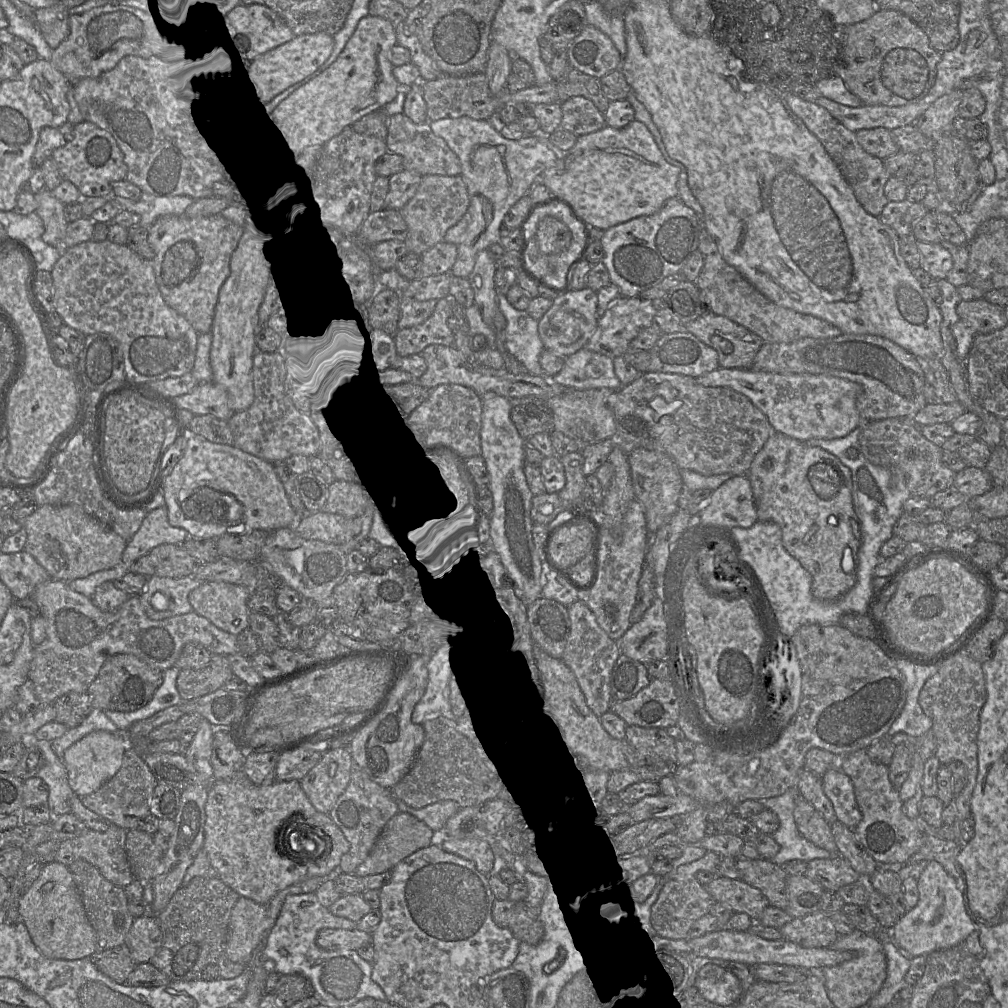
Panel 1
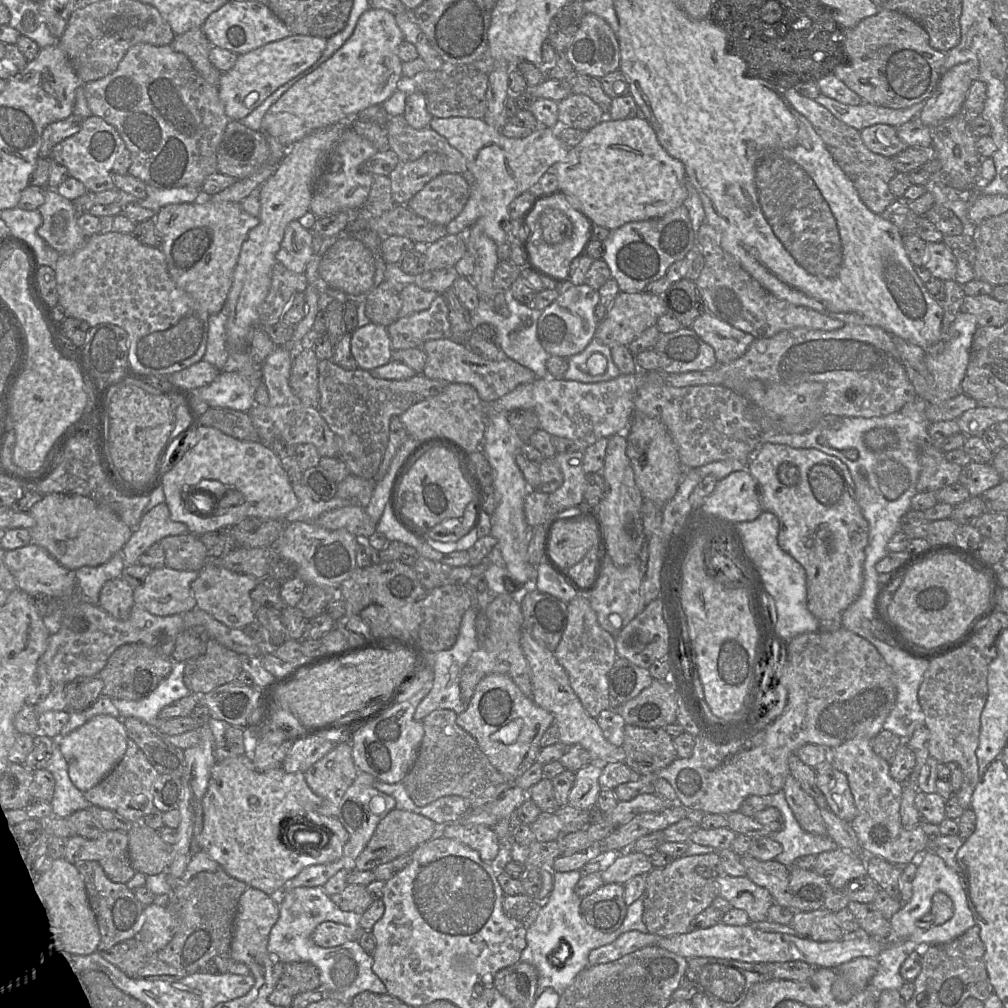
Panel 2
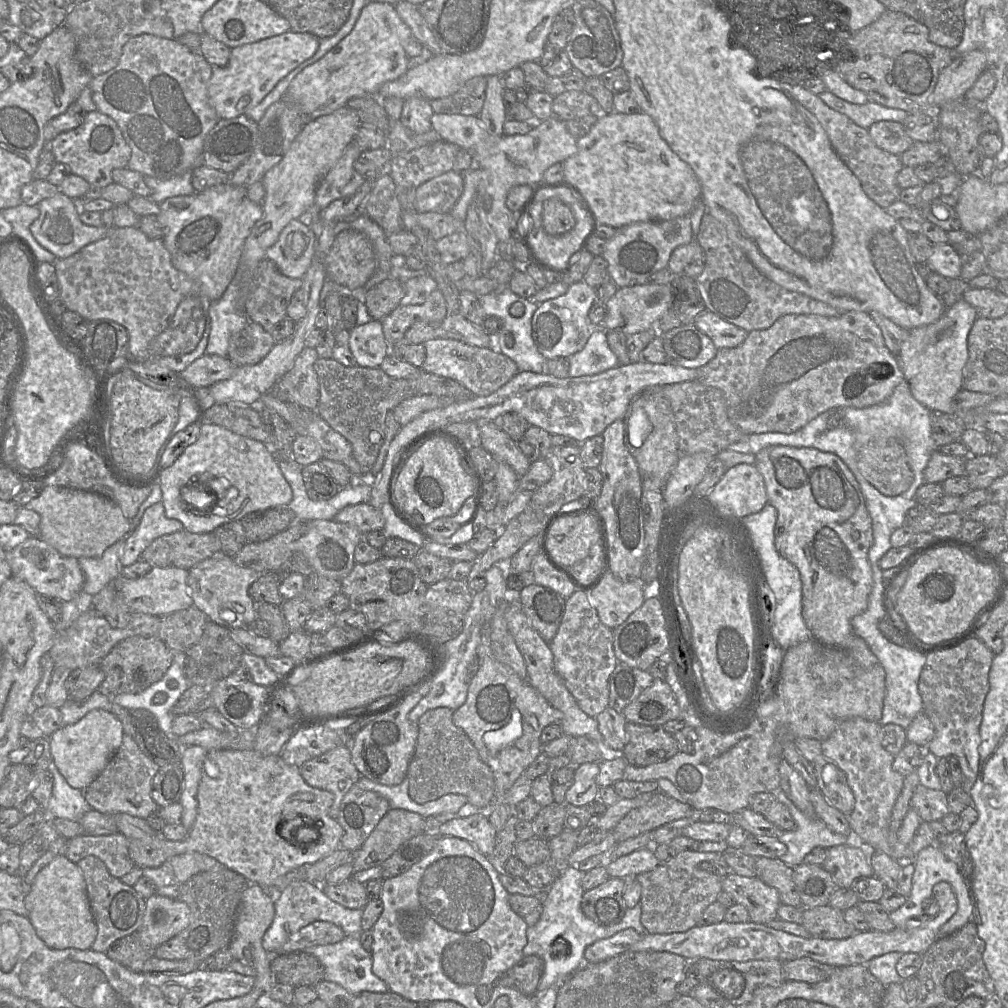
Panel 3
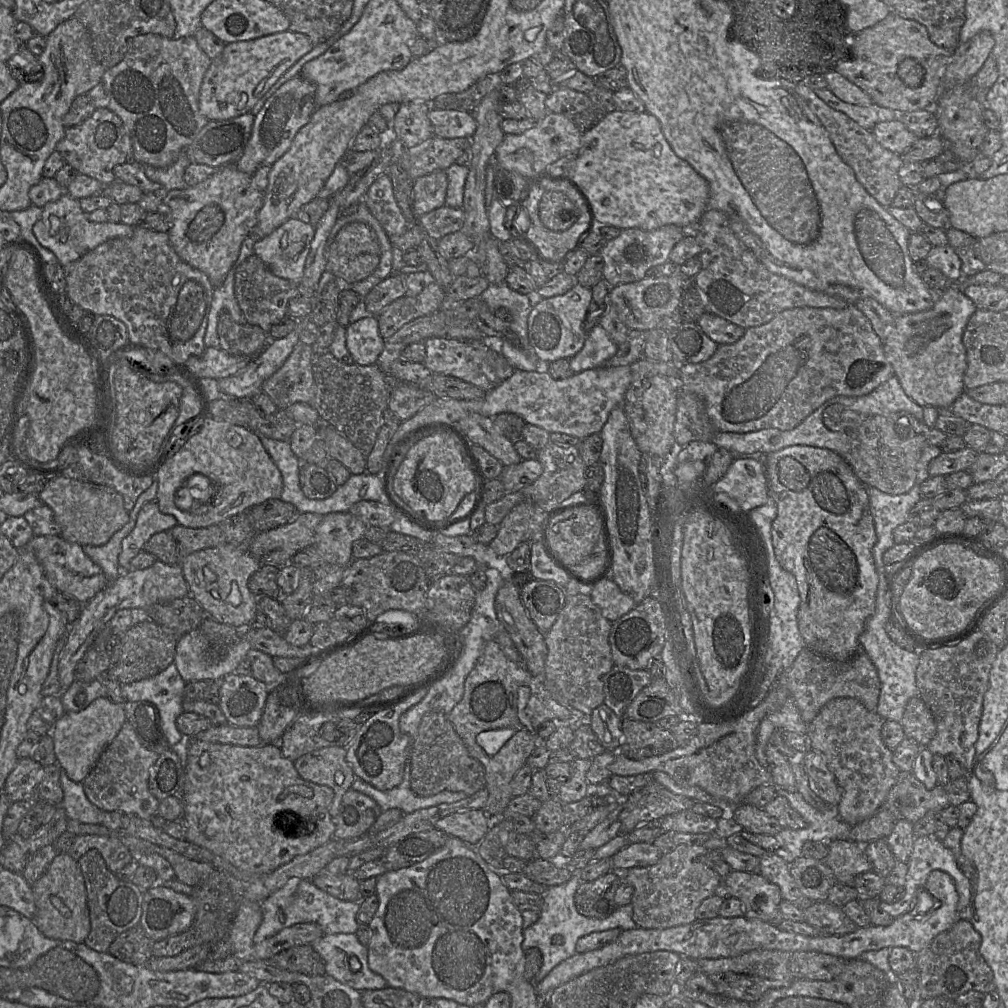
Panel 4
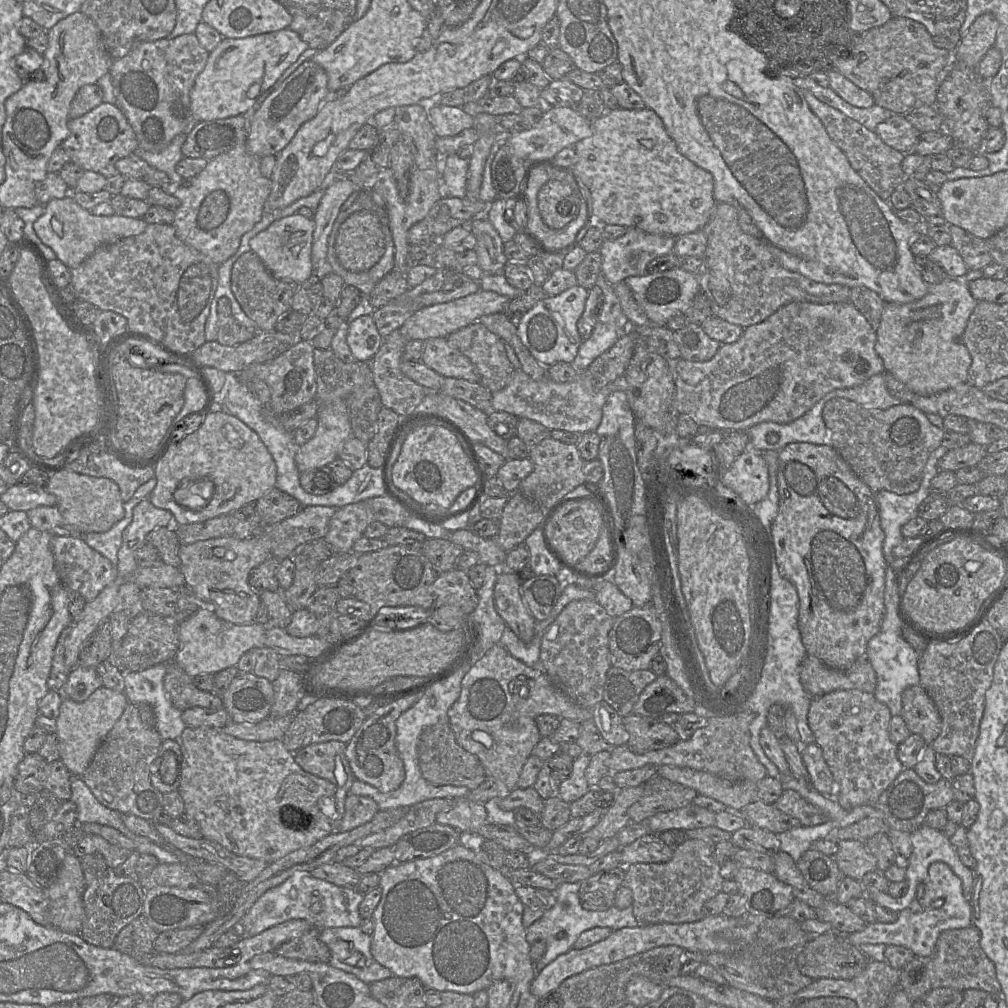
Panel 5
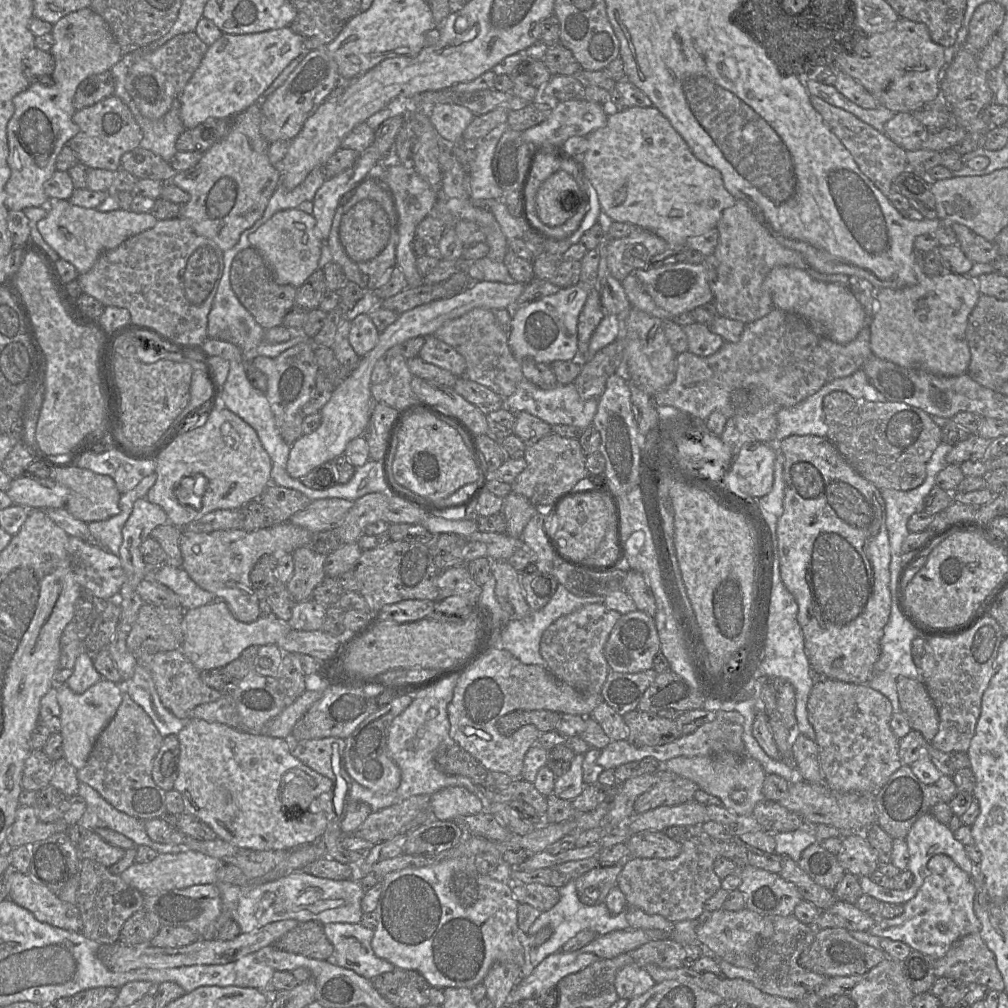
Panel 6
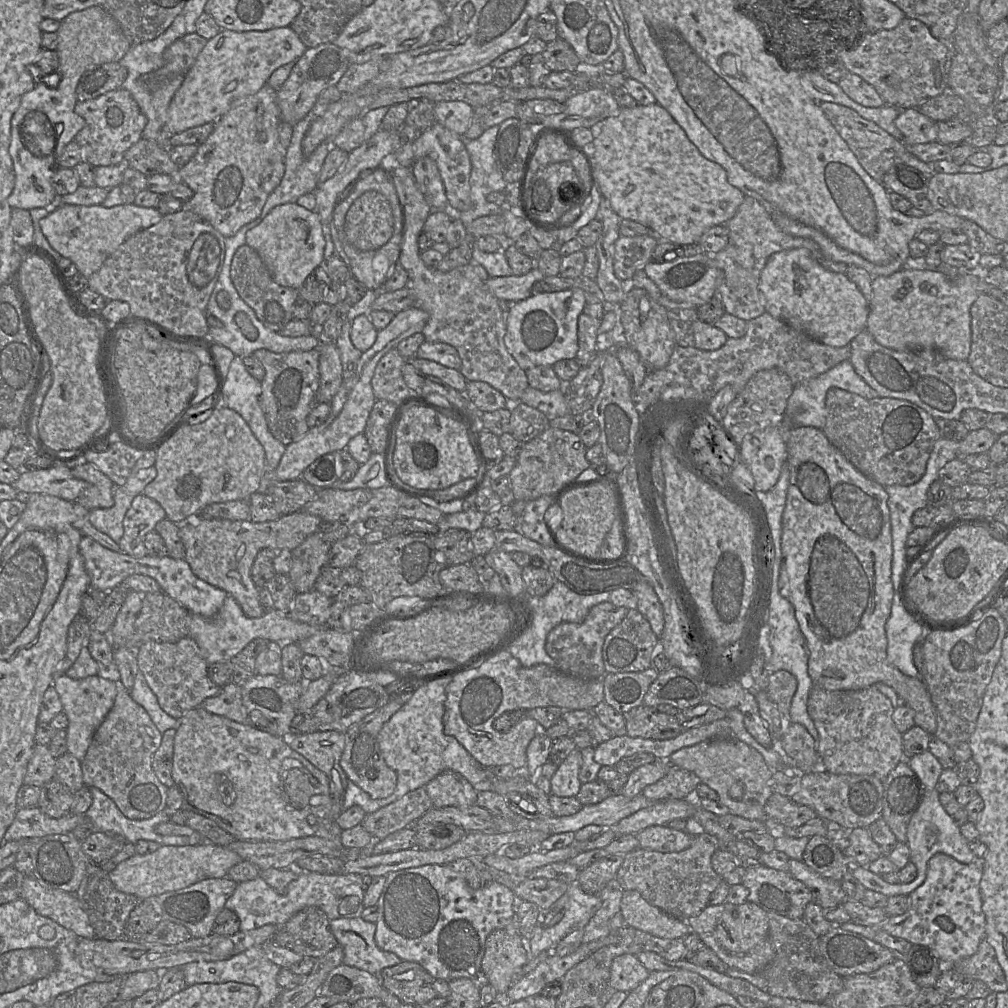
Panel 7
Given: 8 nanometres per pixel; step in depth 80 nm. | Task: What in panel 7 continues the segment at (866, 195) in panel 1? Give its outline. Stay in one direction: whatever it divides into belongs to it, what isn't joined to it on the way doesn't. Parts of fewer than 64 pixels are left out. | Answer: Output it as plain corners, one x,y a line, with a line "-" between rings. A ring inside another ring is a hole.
817,102
834,128
845,140
865,171
876,181
882,183
886,172
895,164
901,163
907,146
903,141
880,128
877,124
861,117
856,111
832,102

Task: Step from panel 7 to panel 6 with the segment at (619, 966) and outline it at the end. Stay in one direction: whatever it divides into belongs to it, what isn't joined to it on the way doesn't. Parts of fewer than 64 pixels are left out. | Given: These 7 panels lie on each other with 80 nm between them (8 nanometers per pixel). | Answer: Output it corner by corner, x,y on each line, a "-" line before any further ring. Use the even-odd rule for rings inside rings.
635,964
621,968
615,978
615,987
619,997
628,1000
644,994
655,984
647,970

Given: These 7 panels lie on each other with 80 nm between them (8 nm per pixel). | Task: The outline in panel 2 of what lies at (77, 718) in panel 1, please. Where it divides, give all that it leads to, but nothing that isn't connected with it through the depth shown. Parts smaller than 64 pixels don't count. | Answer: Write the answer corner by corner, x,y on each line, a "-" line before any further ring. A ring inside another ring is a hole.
98,676
79,677
64,687
66,711
81,712
92,706
102,695
103,681

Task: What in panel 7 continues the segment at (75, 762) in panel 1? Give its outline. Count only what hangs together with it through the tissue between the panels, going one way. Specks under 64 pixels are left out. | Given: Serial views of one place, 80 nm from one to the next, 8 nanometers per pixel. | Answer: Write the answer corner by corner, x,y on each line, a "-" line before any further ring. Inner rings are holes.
109,673
72,679
66,674
57,675
53,685
63,705
63,712
68,717
67,752
82,761
85,757
93,735
113,707
117,690
115,681

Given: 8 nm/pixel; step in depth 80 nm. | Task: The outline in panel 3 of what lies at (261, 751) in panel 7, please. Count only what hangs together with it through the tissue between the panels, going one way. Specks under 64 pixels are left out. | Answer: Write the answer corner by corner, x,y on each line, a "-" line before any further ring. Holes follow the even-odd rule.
212,749
212,750
209,750
202,764
202,777
198,787
197,801
198,801
197,817
195,819
193,827
191,828
190,831
188,831
187,836
183,840
170,841
162,837
160,833
156,833
155,836
144,837
140,839
128,839
129,856
134,862
135,866
139,868
146,868
146,867
156,868
163,865
165,862
167,862
169,858
173,856
185,854
188,852
199,852
216,859
219,863
221,863
228,869
244,876
249,881
250,884
257,884
263,888
268,888
268,887
272,887
274,885
274,882
278,878
290,873
291,871
299,869
299,868
304,868
304,866
312,865
318,862
319,860
332,854
334,851
336,851
340,847
341,838
344,834
344,830
342,826
339,824
339,822
328,815
328,811
334,802
334,794
329,791
314,788
308,785
306,781
304,781
303,777
301,776
299,767
285,763
281,755
263,755
255,751
254,749
249,749
249,750
-
298,792
306,792
311,794
311,801
298,799
298,794
297,794
-
297,818
303,818
304,825
305,825
304,827
306,827
307,829
317,831
319,833
319,837
317,838
317,835
314,834
312,836
309,836
309,839
312,840
311,842
300,843
300,842
296,842
293,839
294,835
292,834
292,831
291,831
290,839
287,840
286,838
284,838
281,835
284,825
290,822
291,820
295,820

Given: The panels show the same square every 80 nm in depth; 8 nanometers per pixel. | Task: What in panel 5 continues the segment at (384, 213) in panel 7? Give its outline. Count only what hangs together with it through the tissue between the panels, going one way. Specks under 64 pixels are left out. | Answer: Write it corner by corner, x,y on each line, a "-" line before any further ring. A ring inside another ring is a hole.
371,210
351,214
340,226
335,242
339,264
351,272
368,271
385,251
380,218

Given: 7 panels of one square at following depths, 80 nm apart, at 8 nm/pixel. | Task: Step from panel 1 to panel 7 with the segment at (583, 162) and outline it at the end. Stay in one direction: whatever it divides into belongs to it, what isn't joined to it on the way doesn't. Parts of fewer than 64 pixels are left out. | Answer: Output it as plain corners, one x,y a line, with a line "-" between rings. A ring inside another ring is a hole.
657,102
621,108
617,115
594,126
597,126
594,139
585,153
601,196
609,200
621,219
646,226
660,240
680,246
696,243
708,229
733,218
746,197
728,182
725,169
705,158
670,113

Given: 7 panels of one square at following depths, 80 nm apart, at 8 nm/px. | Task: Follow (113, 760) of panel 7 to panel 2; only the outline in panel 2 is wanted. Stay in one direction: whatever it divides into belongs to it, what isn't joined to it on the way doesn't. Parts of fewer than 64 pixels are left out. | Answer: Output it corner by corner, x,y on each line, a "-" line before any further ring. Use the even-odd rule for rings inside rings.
128,738
123,759
99,784
84,792
84,797
93,806
114,811
133,823
140,823
155,808
152,786
158,775
144,753

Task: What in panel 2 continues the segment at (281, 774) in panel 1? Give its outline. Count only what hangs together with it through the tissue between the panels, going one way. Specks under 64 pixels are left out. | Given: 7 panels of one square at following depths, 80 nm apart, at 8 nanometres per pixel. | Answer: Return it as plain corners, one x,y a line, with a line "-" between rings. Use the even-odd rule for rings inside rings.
320,735
300,740
292,745
286,754
282,769
287,773
304,773
331,751
335,745

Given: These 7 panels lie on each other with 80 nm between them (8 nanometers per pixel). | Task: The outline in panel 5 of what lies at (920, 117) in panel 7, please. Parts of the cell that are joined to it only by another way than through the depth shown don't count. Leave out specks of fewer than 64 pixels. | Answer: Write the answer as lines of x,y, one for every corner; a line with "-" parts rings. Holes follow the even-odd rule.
894,114
879,123
875,132
884,143
903,154
913,151
921,134
903,114

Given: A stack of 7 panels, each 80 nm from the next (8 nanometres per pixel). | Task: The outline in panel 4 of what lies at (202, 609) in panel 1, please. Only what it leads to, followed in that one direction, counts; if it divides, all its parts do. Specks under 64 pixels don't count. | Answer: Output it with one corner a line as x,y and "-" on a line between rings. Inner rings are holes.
224,543
218,547
199,550
184,557
180,565
189,593
199,603
206,617
237,629
244,629
250,626
256,616
258,598
250,591
248,581
262,564
249,553
246,545

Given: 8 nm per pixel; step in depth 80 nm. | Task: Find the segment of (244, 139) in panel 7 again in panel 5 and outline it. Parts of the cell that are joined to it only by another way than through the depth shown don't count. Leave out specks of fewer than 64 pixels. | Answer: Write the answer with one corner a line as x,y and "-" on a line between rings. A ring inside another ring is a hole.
240,143
236,145
233,149
224,152
222,154
219,154
218,156
209,160
207,162
206,167
196,176
188,179
174,180
171,181
168,185
166,185
166,187
161,187
164,188
167,193
175,196
180,200
180,206
175,210
175,217
172,223
172,225
175,228
177,237
188,246
191,246
196,250
200,251
202,254
208,256
217,265
221,265
233,254
235,254
240,245
241,237
246,232
250,231
255,226
255,224
261,221
262,219
264,213
264,205
270,194
272,182
270,178
267,178
262,175
260,171
260,160
261,160
260,158
252,155
248,151
246,143

